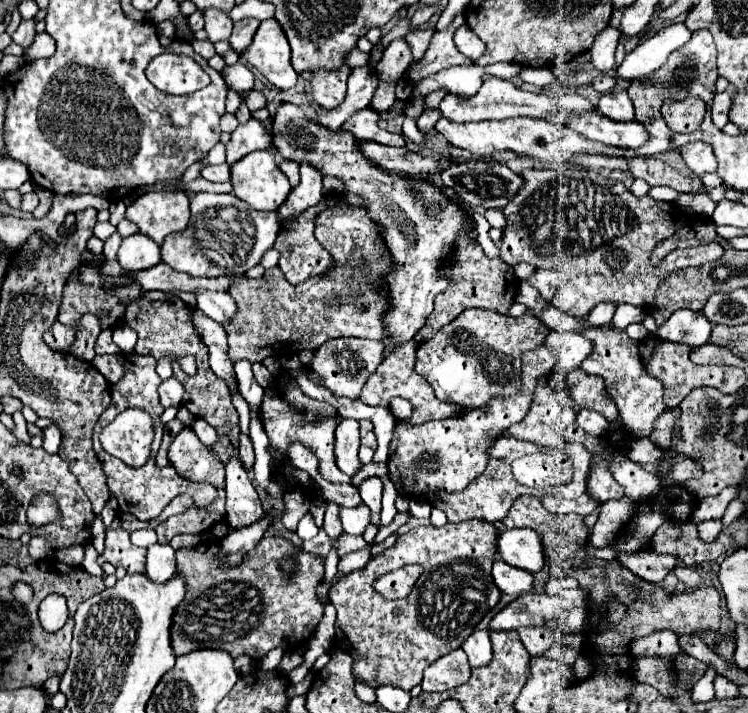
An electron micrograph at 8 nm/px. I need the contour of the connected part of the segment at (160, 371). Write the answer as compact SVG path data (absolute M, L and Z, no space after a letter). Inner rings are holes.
M165 356L157 361L156 372L160 376L161 380L166 380L170 378L173 374L171 363L173 357Z

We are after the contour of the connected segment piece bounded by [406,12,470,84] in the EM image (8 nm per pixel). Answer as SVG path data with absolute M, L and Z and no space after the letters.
M464 12L456 14L454 20L450 22L448 28L444 30L436 30L432 40L430 40L430 46L426 50L426 56L422 62L418 62L414 68L410 68L410 74L408 80L412 84L420 82L422 78L430 76L430 74L436 74L444 68L450 68L450 66L458 66L458 64L470 64L470 60L458 52L458 48L454 46L454 32L464 24Z

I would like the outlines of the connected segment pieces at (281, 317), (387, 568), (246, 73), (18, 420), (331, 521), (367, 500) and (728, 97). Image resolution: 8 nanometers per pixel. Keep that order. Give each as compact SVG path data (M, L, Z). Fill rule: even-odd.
M338 204L336 208L328 208L318 214L316 220L316 240L332 254L336 266L330 272L330 276L318 276L312 280L306 280L304 284L292 286L282 270L278 266L264 272L262 278L238 278L234 284L230 284L228 294L236 300L238 312L224 324L224 330L228 334L228 352L230 360L248 360L248 362L264 362L268 356L282 356L302 350L316 350L330 338L340 336L358 336L358 338L374 338L384 340L384 324L382 314L388 308L388 292L386 292L386 276L392 272L392 258L386 248L386 244L380 240L376 232L376 224L370 220L368 212L364 208ZM354 272L362 272L364 284L360 284L360 278L354 278Z
M466 520L466 522L458 522L458 524L450 524L450 522L448 522L448 524L440 526L440 528L434 528L434 526L418 526L418 528L410 530L410 532L406 532L406 534L398 536L398 540L396 540L396 544L394 544L392 548L380 552L378 556L372 556L372 558L368 560L366 568L360 568L358 572L352 572L350 576L344 576L338 584L334 584L334 586L330 588L330 602L332 602L334 608L336 608L334 628L340 628L340 632L346 632L348 640L352 640L352 636L350 636L348 632L354 632L354 634L360 634L360 636L354 638L354 640L358 640L358 642L368 640L368 642L372 644L372 646L368 646L368 650L358 648L358 652L356 652L356 648L354 648L354 652L352 652L352 656L354 656L354 664L352 664L354 680L360 680L360 682L364 682L364 684L368 684L368 686L372 686L372 688L378 688L378 686L382 686L382 684L390 684L390 686L396 686L396 688L402 688L402 690L410 692L416 684L422 682L422 672L424 672L426 666L430 666L434 660L442 658L444 654L456 650L456 648L460 648L460 646L464 644L464 640L474 632L476 624L484 618L484 614L486 614L490 608L494 608L496 602L500 600L500 590L494 586L492 576L490 576L490 568L492 568L492 562L494 562L494 558L496 558L496 534L498 534L498 530L496 530L490 522L484 522L484 520ZM402 564L422 564L422 566L424 566L424 572L422 572L422 576L418 578L414 590L410 592L410 596L406 596L406 600L386 600L386 598L382 598L382 596L372 588L372 582L374 582L378 576L386 574L386 572L392 572L392 570L396 570L396 568L402 568ZM384 636L390 640L390 642L388 642L390 646L384 646L384 642L382 642Z
M236 62L232 66L224 66L222 76L226 80L226 84L234 90L234 92L248 92L254 88L254 74L250 72L250 68L242 62Z
M16 410L16 412L12 414L12 418L14 418L14 430L12 430L12 434L14 434L18 440L22 440L22 442L30 442L30 436L26 434L26 420L24 420L24 416L22 416L22 410Z
M328 502L328 508L326 508L326 516L324 516L324 530L328 534L328 538L332 540L332 548L336 548L334 540L340 538L340 534L344 532L342 530L342 524L338 520L338 506L334 502Z
M368 478L360 484L360 496L362 502L372 510L370 524L380 526L380 510L382 510L382 482L380 478Z
M726 90L726 92L714 96L714 102L712 102L712 122L714 122L716 128L724 128L728 124L730 104L732 104L732 90Z

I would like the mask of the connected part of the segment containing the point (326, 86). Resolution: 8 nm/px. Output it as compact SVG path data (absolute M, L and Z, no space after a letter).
M342 64L342 68L324 72L322 68L316 70L310 78L310 96L312 102L318 104L320 108L336 108L342 104L346 96L346 80L350 76L352 68L348 64Z

